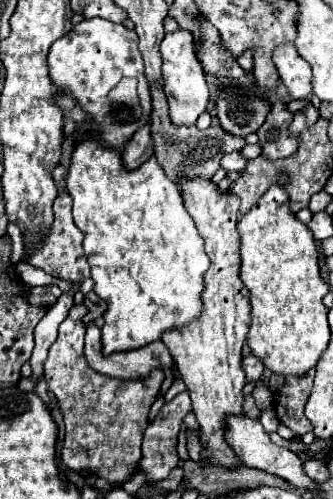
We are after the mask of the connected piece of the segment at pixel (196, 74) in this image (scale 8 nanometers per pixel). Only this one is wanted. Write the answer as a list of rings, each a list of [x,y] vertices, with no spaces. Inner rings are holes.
[[[177,30],[165,34],[161,42],[161,58],[163,58],[163,80],[165,80],[165,96],[169,102],[169,118],[173,126],[195,126],[197,118],[205,112],[209,102],[209,86],[205,80],[205,72],[195,56],[193,34],[187,30]]]

